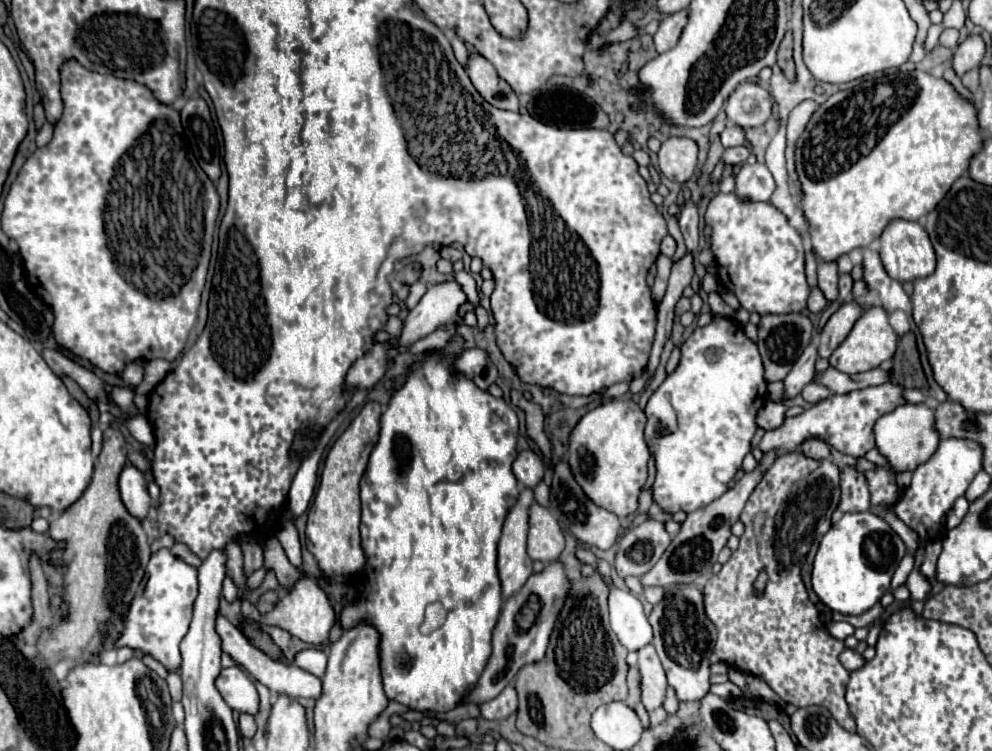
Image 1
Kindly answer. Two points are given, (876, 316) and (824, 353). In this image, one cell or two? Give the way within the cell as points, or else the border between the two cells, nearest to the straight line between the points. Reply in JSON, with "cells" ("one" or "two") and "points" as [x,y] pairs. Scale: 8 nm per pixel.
{"cells":"two","points":[[829,359],[832,352],[847,338],[848,332],[851,332],[856,320],[862,315],[864,307]]}

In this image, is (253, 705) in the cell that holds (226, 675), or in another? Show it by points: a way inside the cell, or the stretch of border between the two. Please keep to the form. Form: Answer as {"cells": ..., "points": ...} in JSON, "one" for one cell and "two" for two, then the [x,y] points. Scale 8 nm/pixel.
{"cells":"one","points":[[235,686]]}

